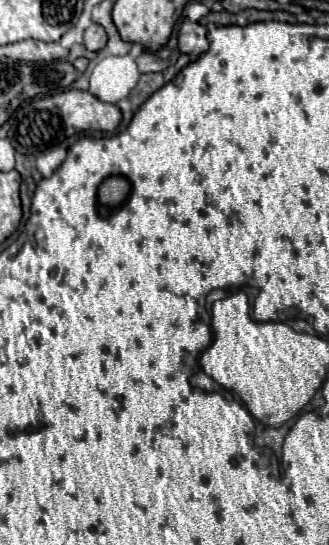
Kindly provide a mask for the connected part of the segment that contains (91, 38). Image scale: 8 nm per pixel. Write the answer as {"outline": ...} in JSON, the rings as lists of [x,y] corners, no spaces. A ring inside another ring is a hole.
{"outline":[[[91,23],[91,27],[85,31],[85,47],[89,51],[99,51],[107,45],[107,31],[99,23]]]}

